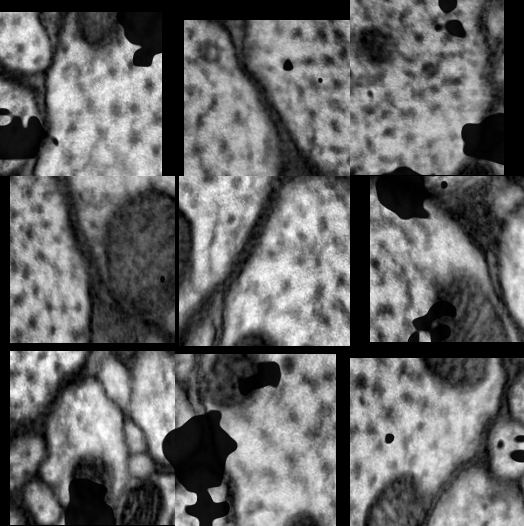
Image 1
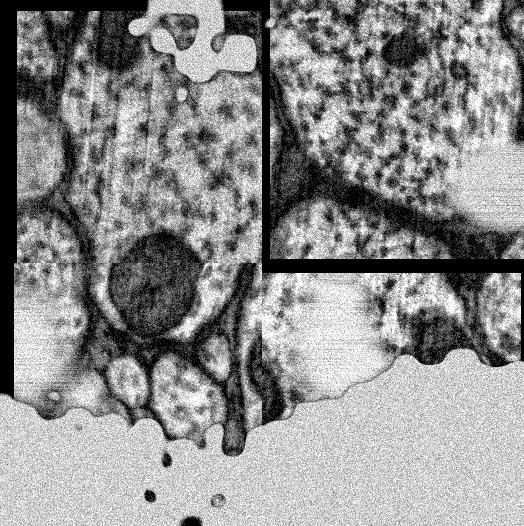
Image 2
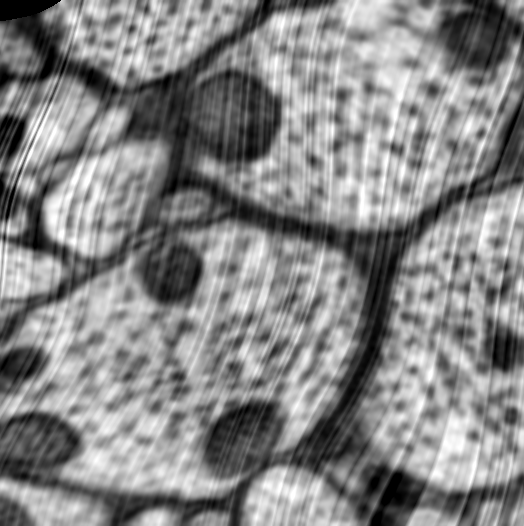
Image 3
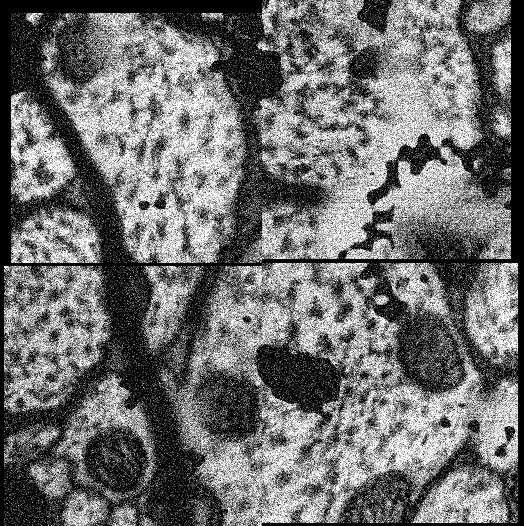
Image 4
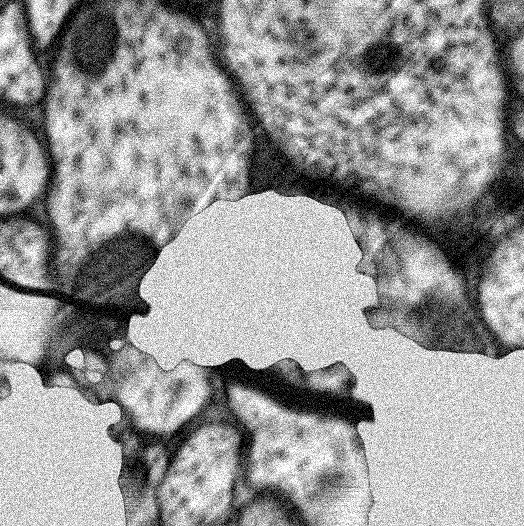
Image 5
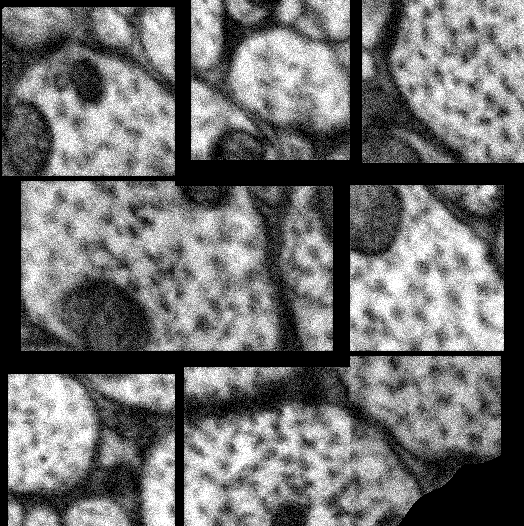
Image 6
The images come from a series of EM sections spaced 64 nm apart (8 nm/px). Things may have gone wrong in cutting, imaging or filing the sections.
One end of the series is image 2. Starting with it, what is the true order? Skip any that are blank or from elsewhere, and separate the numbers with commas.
2, 4, 5, 1, 3, 6

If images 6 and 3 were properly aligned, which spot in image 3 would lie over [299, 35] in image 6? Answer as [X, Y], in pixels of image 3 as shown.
[56, 180]

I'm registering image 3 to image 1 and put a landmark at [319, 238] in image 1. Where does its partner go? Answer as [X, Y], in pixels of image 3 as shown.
[300, 303]

